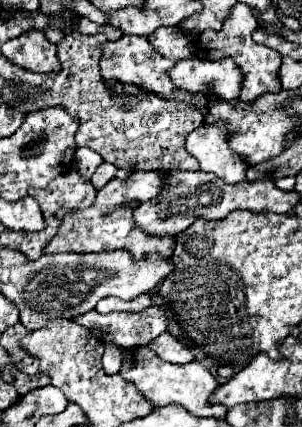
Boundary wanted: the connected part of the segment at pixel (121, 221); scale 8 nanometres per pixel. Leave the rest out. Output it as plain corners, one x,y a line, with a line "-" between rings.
134,171
126,179
110,179
96,195
96,201
88,209
80,209
76,213
68,213
62,219
62,225
54,239
44,249
46,253
100,253
100,251
132,251
134,259
142,259
144,255
152,255
156,251
158,255
164,255
164,259
172,257
174,239
152,239
152,235
144,235
136,223
132,223
134,209
130,203
144,203
148,199
154,199
164,191
166,187
166,175
160,171

